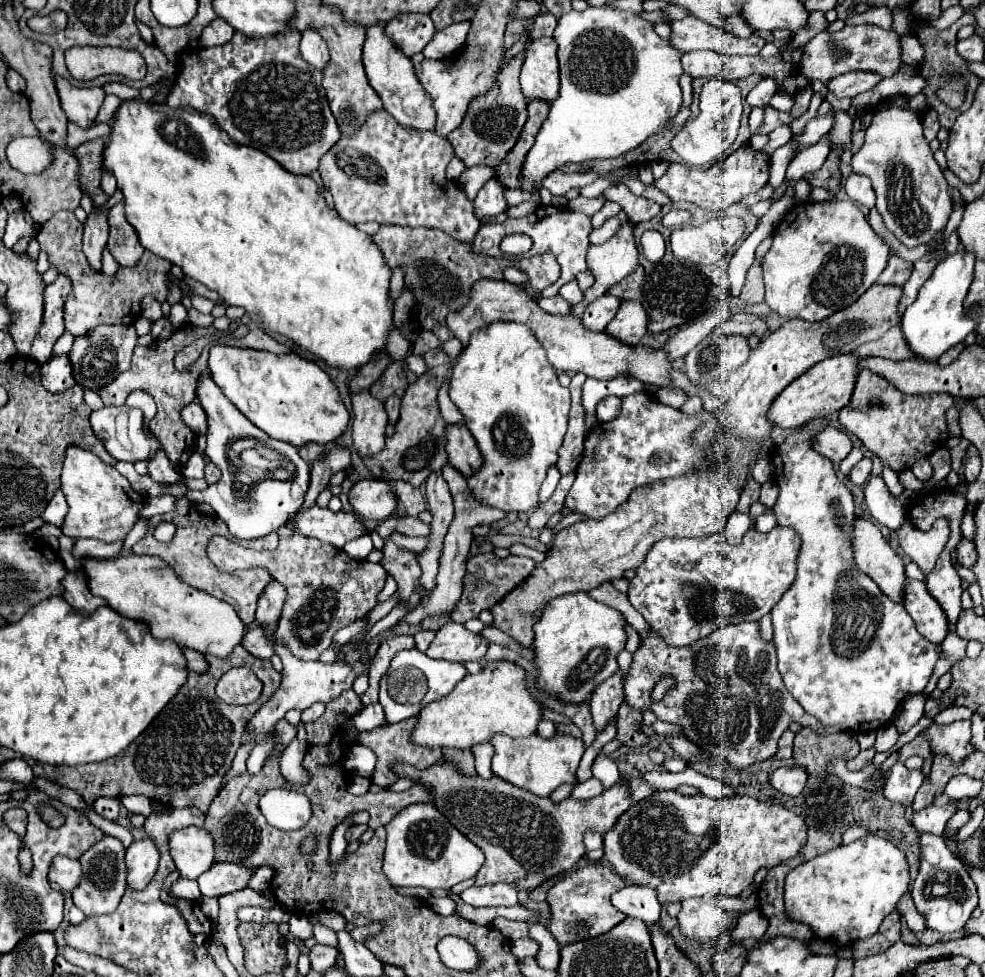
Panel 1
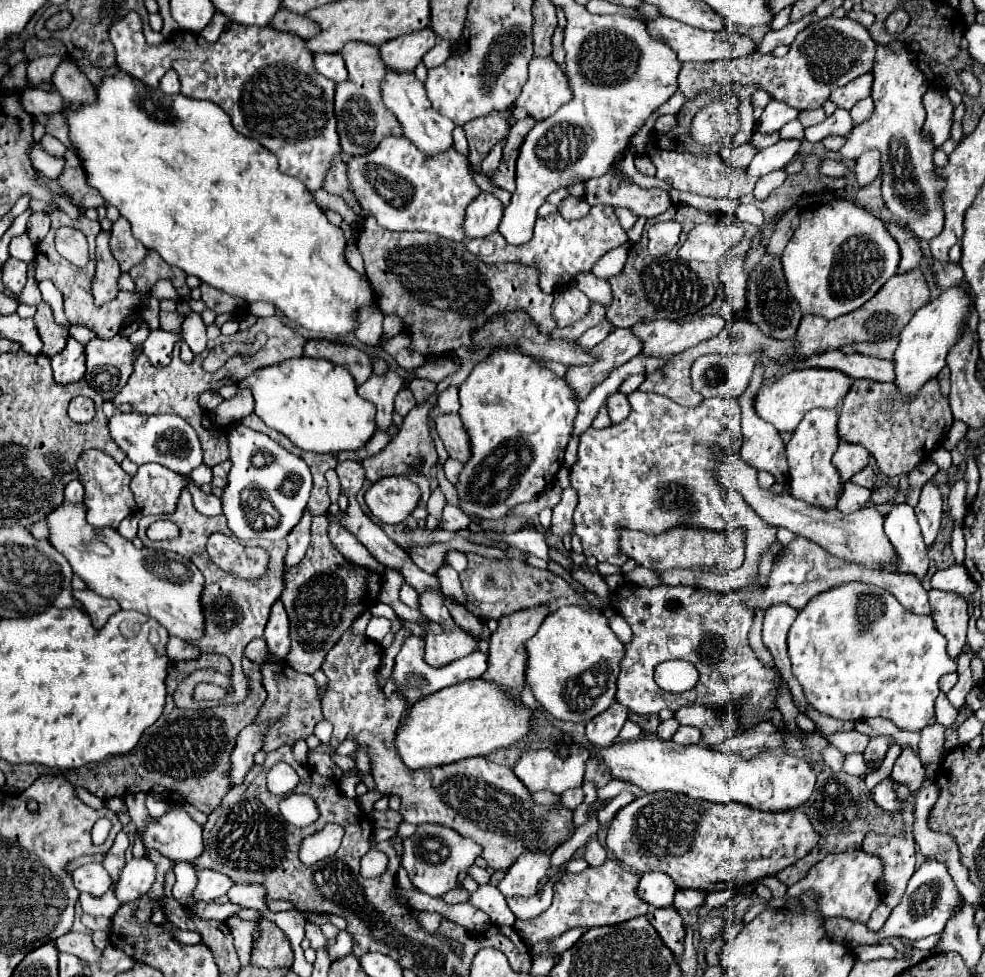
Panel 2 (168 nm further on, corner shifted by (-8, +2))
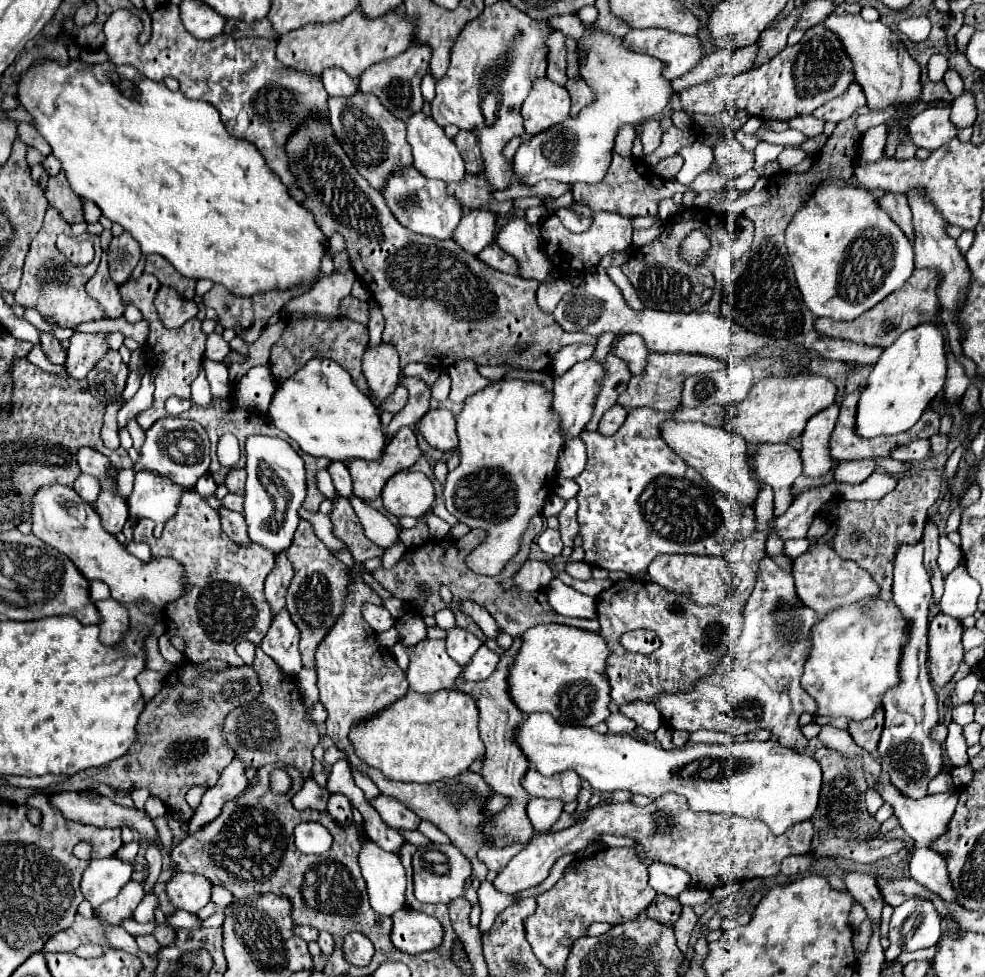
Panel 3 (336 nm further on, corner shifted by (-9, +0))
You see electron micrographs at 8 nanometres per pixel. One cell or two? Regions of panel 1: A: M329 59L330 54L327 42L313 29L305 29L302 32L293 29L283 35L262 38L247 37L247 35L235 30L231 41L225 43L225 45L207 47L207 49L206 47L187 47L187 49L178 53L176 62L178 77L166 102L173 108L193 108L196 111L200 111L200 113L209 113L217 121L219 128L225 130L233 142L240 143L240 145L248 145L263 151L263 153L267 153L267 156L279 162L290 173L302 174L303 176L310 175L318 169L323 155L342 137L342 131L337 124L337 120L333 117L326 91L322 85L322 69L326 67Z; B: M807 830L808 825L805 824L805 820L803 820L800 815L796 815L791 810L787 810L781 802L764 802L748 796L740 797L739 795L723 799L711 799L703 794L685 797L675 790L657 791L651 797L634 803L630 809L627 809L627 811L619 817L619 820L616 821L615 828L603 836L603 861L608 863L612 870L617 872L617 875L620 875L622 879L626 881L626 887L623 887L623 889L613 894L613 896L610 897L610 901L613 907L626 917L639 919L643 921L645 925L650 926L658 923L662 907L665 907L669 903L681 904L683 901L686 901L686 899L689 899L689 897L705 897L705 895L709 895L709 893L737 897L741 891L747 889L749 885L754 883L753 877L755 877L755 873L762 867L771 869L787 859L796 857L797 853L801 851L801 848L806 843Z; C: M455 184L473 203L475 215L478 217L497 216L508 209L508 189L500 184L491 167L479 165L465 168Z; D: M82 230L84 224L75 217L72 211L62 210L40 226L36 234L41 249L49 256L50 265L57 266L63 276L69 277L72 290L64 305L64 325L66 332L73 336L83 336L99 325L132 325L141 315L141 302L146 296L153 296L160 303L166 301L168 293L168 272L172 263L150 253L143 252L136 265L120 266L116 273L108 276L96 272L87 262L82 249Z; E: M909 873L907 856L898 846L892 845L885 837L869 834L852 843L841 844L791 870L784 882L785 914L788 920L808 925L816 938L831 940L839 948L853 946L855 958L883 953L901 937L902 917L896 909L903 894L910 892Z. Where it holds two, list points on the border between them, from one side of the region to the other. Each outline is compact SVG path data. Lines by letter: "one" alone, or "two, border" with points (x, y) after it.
A: two, border (300, 32), (300, 55), (309, 64), (321, 70)
B: two, border (626, 884), (649, 886), (656, 893), (656, 899), (662, 906)
C: two, border (494, 175), (475, 194), (472, 202)
D: one
E: two, border (895, 912), (891, 912), (882, 921), (874, 934), (856, 941), (852, 945)

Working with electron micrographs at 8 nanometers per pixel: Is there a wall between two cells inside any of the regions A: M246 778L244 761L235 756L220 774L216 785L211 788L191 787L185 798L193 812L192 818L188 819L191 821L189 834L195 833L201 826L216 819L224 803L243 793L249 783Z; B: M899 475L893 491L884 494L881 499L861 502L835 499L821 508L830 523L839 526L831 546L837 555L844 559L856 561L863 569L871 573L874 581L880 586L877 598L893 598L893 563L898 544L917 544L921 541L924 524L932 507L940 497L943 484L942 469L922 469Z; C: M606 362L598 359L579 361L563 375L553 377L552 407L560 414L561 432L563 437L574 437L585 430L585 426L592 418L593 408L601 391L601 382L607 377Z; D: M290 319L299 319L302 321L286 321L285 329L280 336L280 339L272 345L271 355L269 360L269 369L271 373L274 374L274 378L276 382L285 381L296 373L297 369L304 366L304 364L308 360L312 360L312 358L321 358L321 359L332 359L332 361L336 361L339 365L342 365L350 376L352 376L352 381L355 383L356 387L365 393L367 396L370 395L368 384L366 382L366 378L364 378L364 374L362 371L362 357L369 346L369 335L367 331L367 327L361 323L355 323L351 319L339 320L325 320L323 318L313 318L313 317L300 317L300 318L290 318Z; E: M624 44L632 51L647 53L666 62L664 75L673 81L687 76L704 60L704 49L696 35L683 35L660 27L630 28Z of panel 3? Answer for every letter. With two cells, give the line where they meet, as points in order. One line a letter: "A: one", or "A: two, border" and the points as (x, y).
A: two, border (207, 788), (203, 792), (195, 812)
B: one
C: one
D: one
E: one

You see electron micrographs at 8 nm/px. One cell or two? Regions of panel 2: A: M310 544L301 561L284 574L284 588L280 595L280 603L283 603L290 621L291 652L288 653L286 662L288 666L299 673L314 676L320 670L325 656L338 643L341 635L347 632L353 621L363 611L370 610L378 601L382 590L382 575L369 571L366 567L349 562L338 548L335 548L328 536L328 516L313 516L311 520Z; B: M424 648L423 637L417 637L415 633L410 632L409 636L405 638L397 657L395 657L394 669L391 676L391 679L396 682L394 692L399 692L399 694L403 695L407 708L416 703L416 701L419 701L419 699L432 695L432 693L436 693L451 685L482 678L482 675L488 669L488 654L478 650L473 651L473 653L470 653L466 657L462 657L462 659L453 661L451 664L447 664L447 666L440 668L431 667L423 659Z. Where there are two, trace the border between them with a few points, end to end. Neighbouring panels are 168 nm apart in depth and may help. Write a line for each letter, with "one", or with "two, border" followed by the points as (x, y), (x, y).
A: one
B: one

